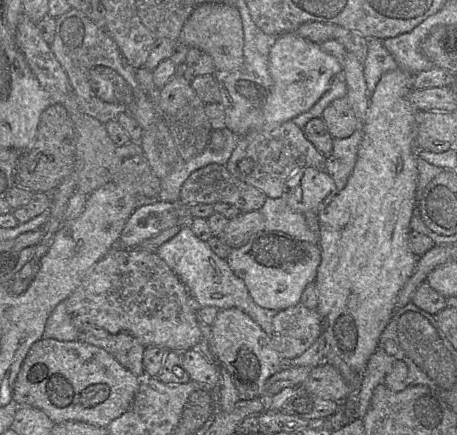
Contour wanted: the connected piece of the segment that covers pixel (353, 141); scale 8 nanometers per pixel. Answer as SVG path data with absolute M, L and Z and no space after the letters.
M356 130L347 138L333 139L333 151L326 158L325 172L333 179L337 192L344 189L356 164L363 131Z

